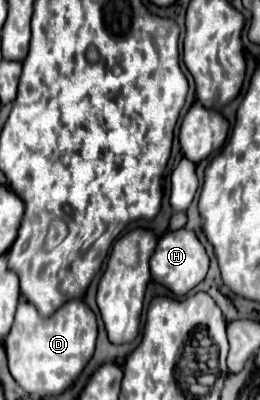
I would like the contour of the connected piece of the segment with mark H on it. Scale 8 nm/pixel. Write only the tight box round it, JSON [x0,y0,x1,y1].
[150,229,208,295]

